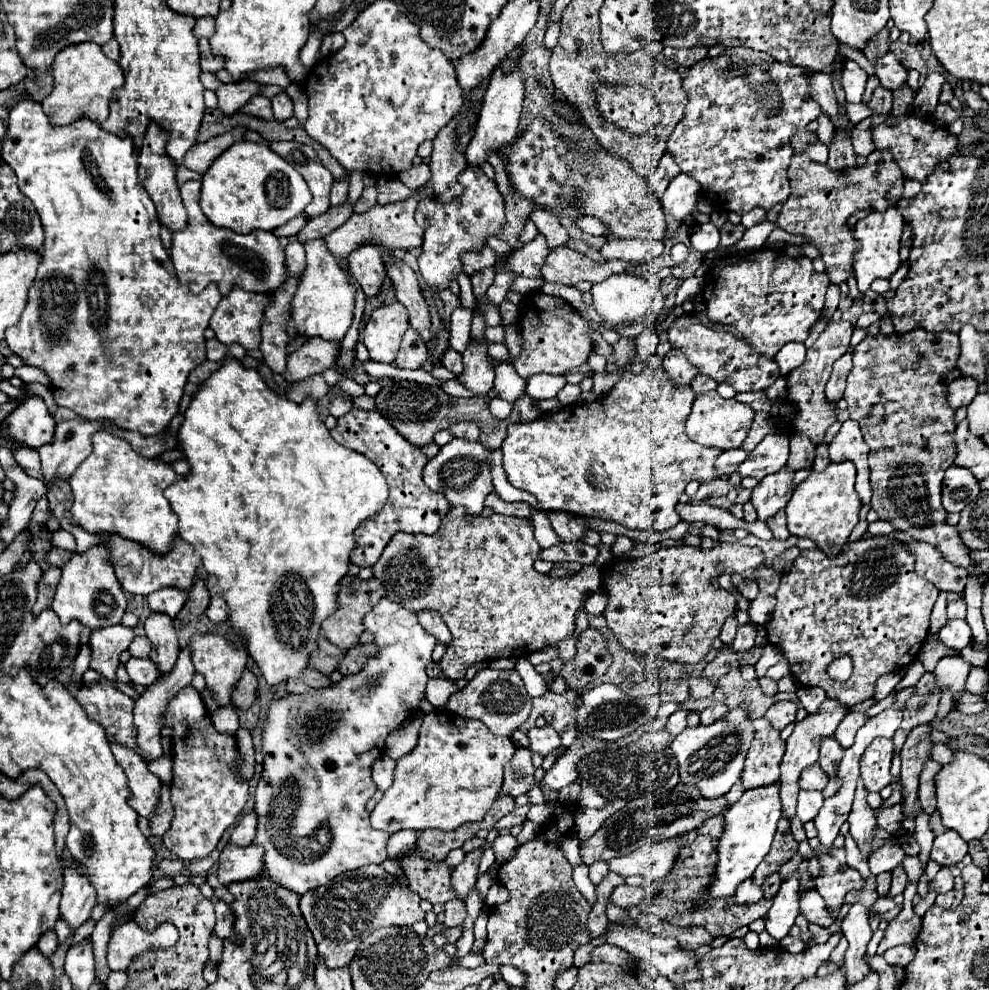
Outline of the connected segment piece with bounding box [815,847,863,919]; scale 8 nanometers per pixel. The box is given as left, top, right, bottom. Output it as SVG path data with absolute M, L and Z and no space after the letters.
M817 847L817 853L821 855L819 865L823 873L821 877L815 879L815 887L817 887L817 893L821 893L821 897L825 899L825 905L829 907L829 913L833 915L833 919L837 919L845 895L851 889L857 889L857 887L863 889L863 879L855 869L849 869L849 867L845 867L839 873L839 863L835 859L829 859L823 847Z

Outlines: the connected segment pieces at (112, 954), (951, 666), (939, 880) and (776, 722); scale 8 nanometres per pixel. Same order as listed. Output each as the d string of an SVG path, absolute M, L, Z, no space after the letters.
M133 919L117 925L111 933L107 961L113 971L127 969L131 959L141 955L141 951L151 951L157 947L173 947L179 933L171 923L161 923L157 931L145 931L133 923Z
M943 657L935 667L937 685L941 689L949 687L955 697L965 691L965 679L967 679L969 669L971 669L971 665L967 665L961 657Z
M941 867L939 873L935 875L935 879L929 881L929 889L933 889L935 893L945 893L945 891L953 889L953 875L949 873L949 869Z
M777 701L773 703L767 711L765 711L765 719L769 719L769 723L773 725L773 729L781 731L787 723L795 721L795 715L797 715L797 705L791 703L791 701Z

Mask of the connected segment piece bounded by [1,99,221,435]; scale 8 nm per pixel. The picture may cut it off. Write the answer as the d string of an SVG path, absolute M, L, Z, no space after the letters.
M21 99L9 111L9 131L7 131L7 139L1 145L1 157L17 173L19 189L35 205L35 209L37 209L37 213L41 217L43 229L45 229L45 243L43 243L43 249L41 249L43 261L41 261L37 277L35 277L35 281L33 281L33 285L29 289L27 307L25 307L25 311L21 315L21 321L17 325L9 327L9 331L5 331L5 341L7 341L9 349L15 355L19 355L27 365L41 367L51 377L53 391L61 391L61 393L53 393L57 405L69 407L77 415L81 415L85 419L91 419L91 421L111 419L119 427L129 429L129 431L139 431L141 435L159 435L159 433L163 433L163 429L169 425L169 421L177 413L177 407L179 407L183 387L187 383L189 373L207 359L203 331L207 329L209 319L211 319L217 303L221 301L221 293L219 293L215 283L209 283L199 295L193 295L185 285L181 285L177 281L177 275L175 275L173 263L169 259L169 253L163 247L161 237L159 237L159 219L157 219L157 213L155 213L155 205L149 199L145 187L139 185L141 183L139 175L137 175L139 151L137 151L133 139L107 133L105 129L101 129L89 117L81 117L81 119L77 119L71 125L65 125L65 127L51 125L49 117L41 109L41 103L37 103L33 99Z

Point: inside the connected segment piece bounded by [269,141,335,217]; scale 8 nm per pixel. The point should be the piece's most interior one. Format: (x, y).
(302, 157)

